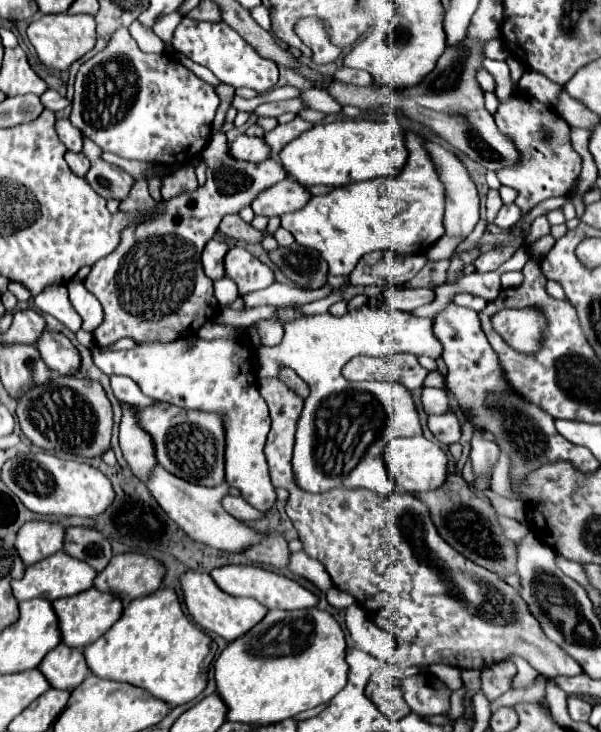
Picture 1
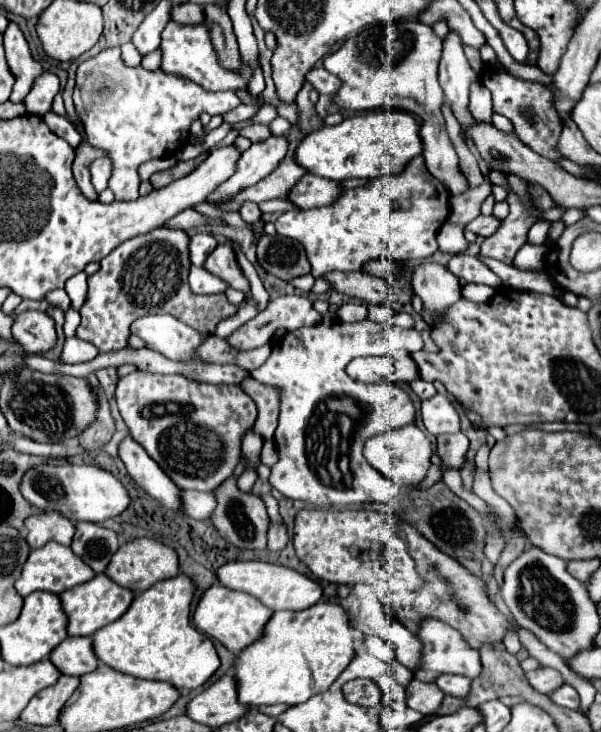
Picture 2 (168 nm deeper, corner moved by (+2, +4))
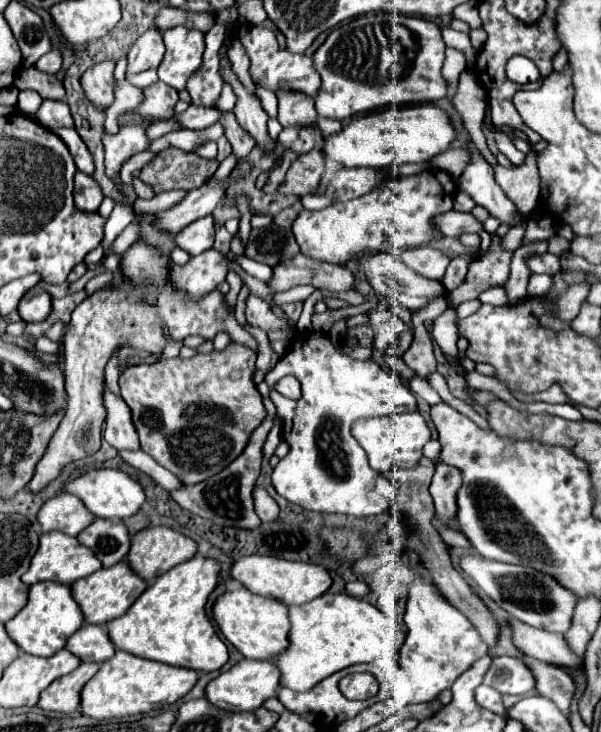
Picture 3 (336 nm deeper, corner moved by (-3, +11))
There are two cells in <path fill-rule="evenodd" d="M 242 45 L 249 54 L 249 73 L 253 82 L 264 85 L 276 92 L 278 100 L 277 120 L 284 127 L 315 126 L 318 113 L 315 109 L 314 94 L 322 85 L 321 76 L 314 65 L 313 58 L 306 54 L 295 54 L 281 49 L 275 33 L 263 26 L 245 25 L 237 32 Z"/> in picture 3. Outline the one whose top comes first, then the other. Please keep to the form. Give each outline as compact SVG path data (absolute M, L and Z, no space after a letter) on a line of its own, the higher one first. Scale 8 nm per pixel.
M245 25L239 28L237 34L249 54L249 73L253 82L260 83L273 92L283 88L302 91L311 96L318 93L322 81L311 56L291 53L286 51L286 48L281 49L275 38L275 33L263 26L250 27Z
M279 88L277 120L284 127L315 126L318 113L315 109L314 96L302 91Z

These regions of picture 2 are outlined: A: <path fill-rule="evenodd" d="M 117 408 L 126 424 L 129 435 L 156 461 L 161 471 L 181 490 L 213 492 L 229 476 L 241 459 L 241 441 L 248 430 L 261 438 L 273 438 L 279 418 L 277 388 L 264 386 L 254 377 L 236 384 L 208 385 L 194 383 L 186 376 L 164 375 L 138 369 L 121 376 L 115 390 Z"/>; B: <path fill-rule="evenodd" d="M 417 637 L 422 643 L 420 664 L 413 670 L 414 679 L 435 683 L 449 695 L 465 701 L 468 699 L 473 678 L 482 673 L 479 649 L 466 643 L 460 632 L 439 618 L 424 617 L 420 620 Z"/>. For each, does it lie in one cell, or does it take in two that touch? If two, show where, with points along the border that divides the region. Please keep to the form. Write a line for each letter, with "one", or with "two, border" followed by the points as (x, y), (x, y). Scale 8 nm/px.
A: two, border (239, 385), (255, 403), (257, 408), (256, 419), (251, 429)
B: two, border (472, 679), (462, 674), (445, 673), (440, 675), (435, 680), (435, 683)

